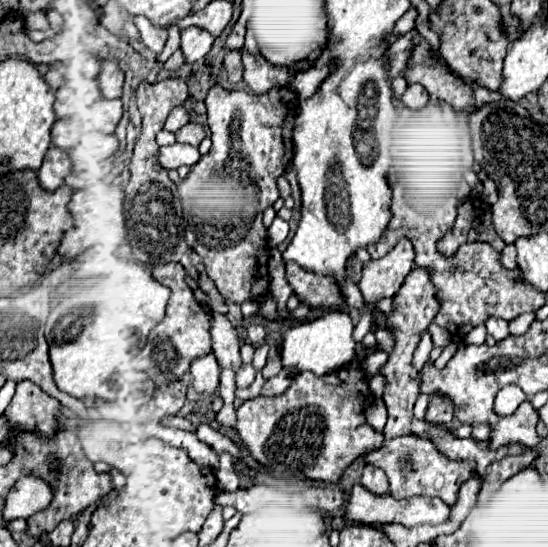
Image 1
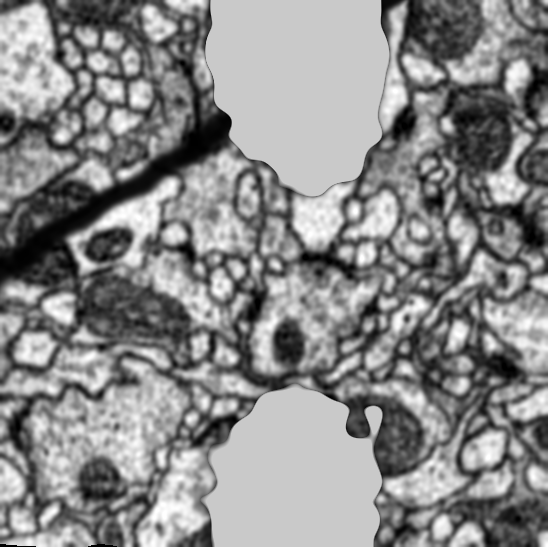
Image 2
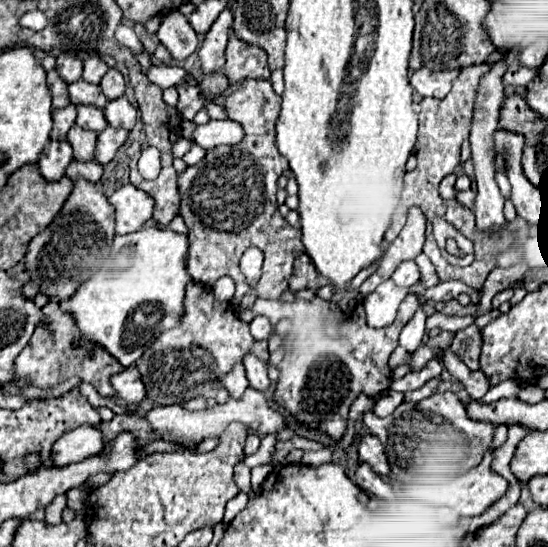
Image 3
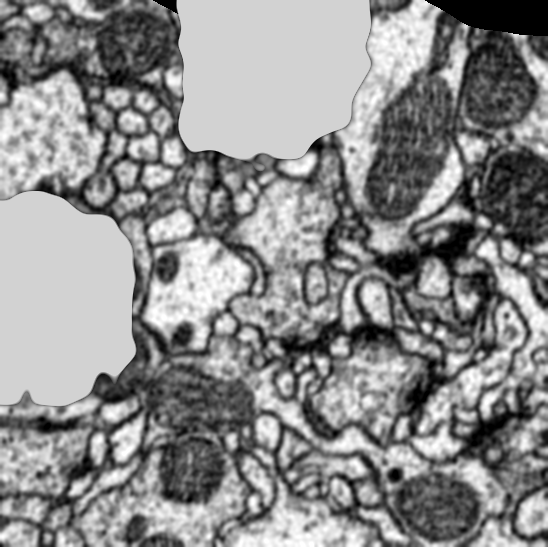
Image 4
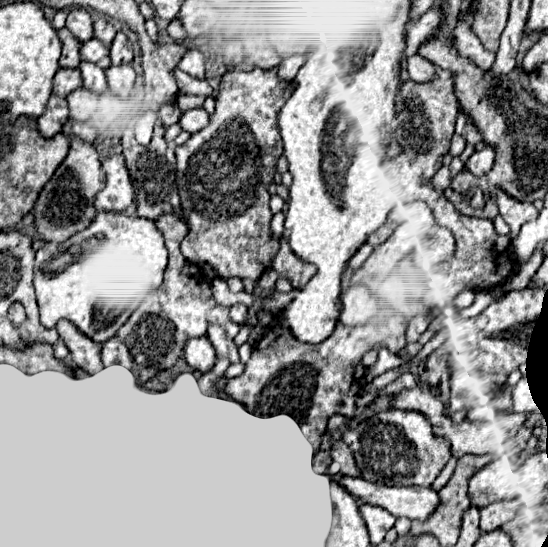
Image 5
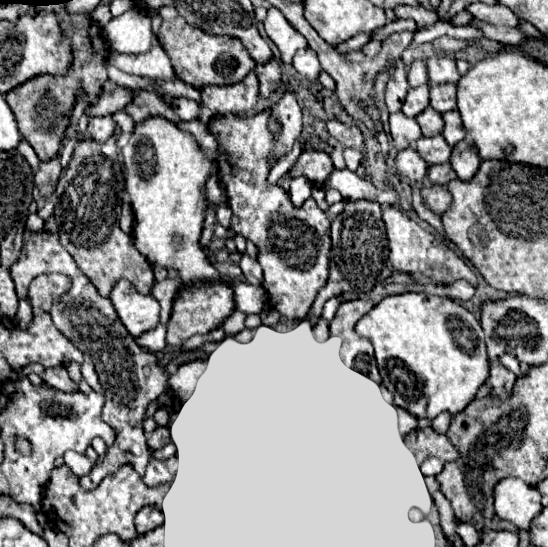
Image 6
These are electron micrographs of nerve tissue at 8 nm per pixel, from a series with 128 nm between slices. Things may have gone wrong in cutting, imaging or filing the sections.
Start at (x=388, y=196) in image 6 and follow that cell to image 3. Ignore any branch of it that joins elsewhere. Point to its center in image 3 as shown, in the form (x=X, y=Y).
(x=216, y=133)

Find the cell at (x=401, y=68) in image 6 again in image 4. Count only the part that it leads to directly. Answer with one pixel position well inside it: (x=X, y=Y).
(x=162, y=121)

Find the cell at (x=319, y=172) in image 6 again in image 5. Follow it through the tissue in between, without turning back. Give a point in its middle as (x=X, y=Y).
(x=186, y=102)

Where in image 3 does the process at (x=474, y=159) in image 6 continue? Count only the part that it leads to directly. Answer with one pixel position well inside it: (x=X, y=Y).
(x=52, y=164)

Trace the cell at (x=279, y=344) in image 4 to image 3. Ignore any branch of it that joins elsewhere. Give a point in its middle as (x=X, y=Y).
(x=261, y=329)

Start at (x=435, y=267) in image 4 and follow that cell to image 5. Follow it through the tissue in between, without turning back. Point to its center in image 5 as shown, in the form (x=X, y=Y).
(x=385, y=258)

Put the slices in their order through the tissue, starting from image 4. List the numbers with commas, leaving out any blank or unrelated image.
4, 2, 3, 5, 1, 6

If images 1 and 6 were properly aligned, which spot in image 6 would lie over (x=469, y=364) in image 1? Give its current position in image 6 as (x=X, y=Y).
(x=50, y=399)

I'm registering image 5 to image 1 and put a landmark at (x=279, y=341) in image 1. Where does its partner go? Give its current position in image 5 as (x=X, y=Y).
(x=263, y=319)

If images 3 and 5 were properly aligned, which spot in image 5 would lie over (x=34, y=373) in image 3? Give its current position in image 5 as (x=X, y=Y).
(x=11, y=331)

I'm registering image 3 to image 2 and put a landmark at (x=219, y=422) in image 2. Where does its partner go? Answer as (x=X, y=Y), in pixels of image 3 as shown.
(x=277, y=461)

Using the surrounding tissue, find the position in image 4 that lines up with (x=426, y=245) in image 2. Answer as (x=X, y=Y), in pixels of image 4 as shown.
(x=480, y=321)

